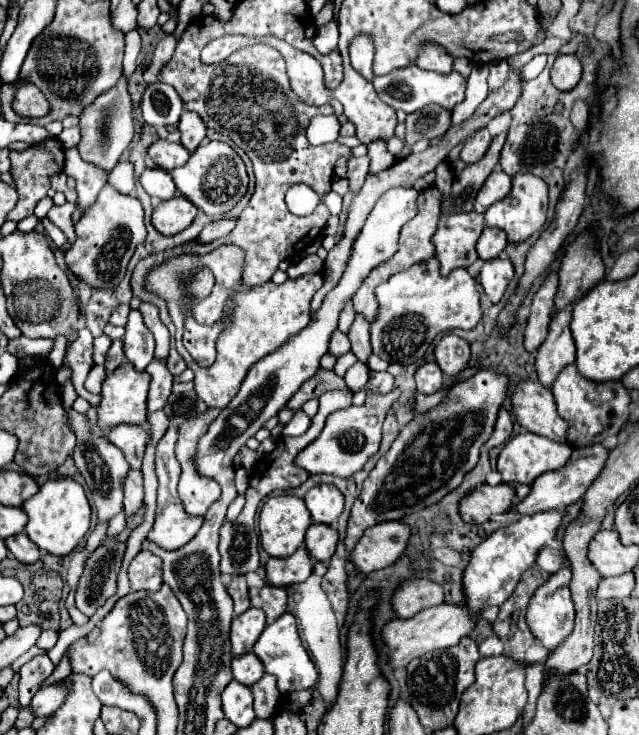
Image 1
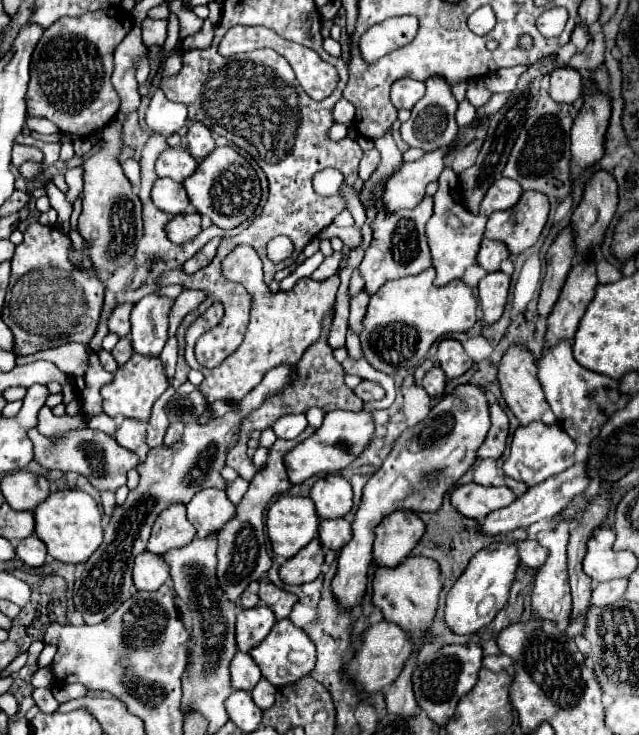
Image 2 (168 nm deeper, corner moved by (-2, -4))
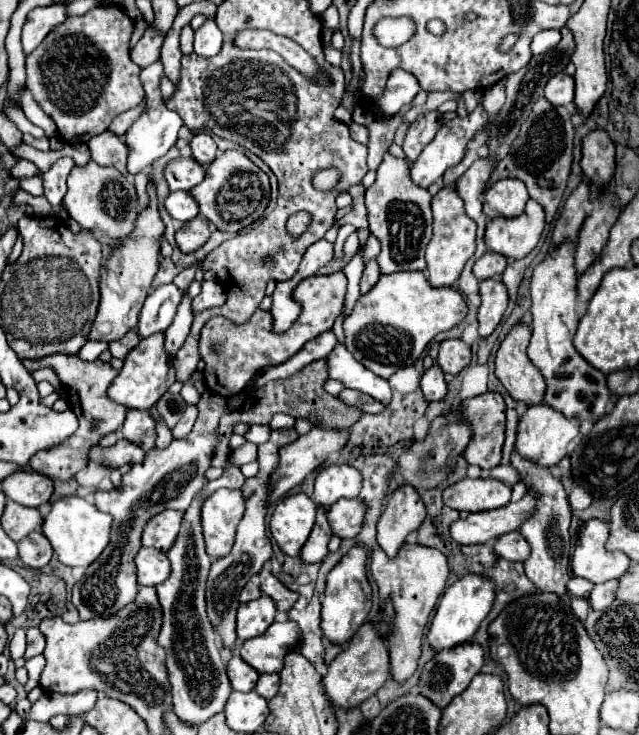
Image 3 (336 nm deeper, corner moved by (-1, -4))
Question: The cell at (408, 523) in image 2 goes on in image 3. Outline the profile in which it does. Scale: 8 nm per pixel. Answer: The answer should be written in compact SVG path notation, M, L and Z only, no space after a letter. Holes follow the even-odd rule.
M396 489L378 521L378 545L388 557L396 557L406 537L418 531L426 517L424 503L414 489Z

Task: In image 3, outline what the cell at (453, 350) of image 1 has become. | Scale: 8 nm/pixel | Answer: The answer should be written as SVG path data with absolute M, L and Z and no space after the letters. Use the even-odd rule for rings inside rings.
M444 339L440 343L440 353L438 353L438 365L442 367L444 373L458 375L472 359L470 347L462 339Z

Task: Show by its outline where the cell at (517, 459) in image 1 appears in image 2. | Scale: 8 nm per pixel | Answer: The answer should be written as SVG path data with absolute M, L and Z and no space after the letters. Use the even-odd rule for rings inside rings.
M533 421L529 425L521 425L517 427L517 431L513 433L513 441L511 441L511 455L503 465L505 475L523 481L525 485L537 485L541 481L545 481L547 477L559 475L565 469L569 469L575 459L575 441L571 441L571 437L567 437L567 433L563 433L563 429L559 429L559 423L555 425L543 425L541 421Z

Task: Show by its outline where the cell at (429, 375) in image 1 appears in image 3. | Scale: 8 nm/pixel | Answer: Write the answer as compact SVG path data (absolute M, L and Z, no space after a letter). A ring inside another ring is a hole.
M434 363L420 381L420 389L426 397L426 401L440 401L446 397L446 379L444 379L444 371Z

